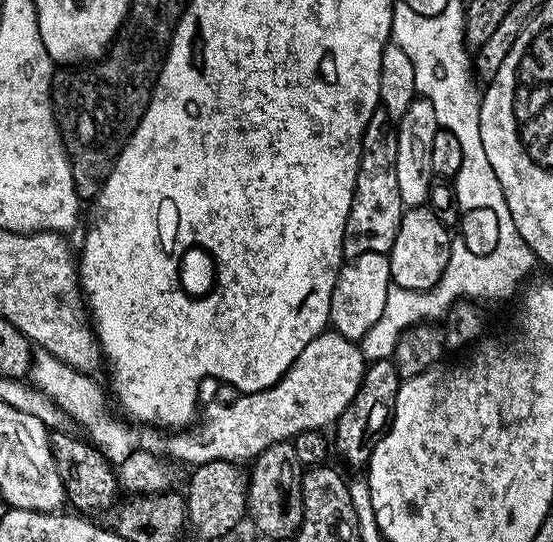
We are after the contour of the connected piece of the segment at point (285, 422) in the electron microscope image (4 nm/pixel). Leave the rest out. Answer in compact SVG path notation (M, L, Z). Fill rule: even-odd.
M332 330L320 332L314 340L307 342L307 346L303 346L303 354L295 358L278 384L272 384L261 392L238 395L238 400L230 404L211 405L205 417L204 412L200 417L201 424L199 420L174 431L165 448L174 461L182 460L188 466L216 460L252 461L263 450L273 444L292 441L303 430L325 430L336 425L351 398L355 398L366 367L367 361L358 341L348 340Z

